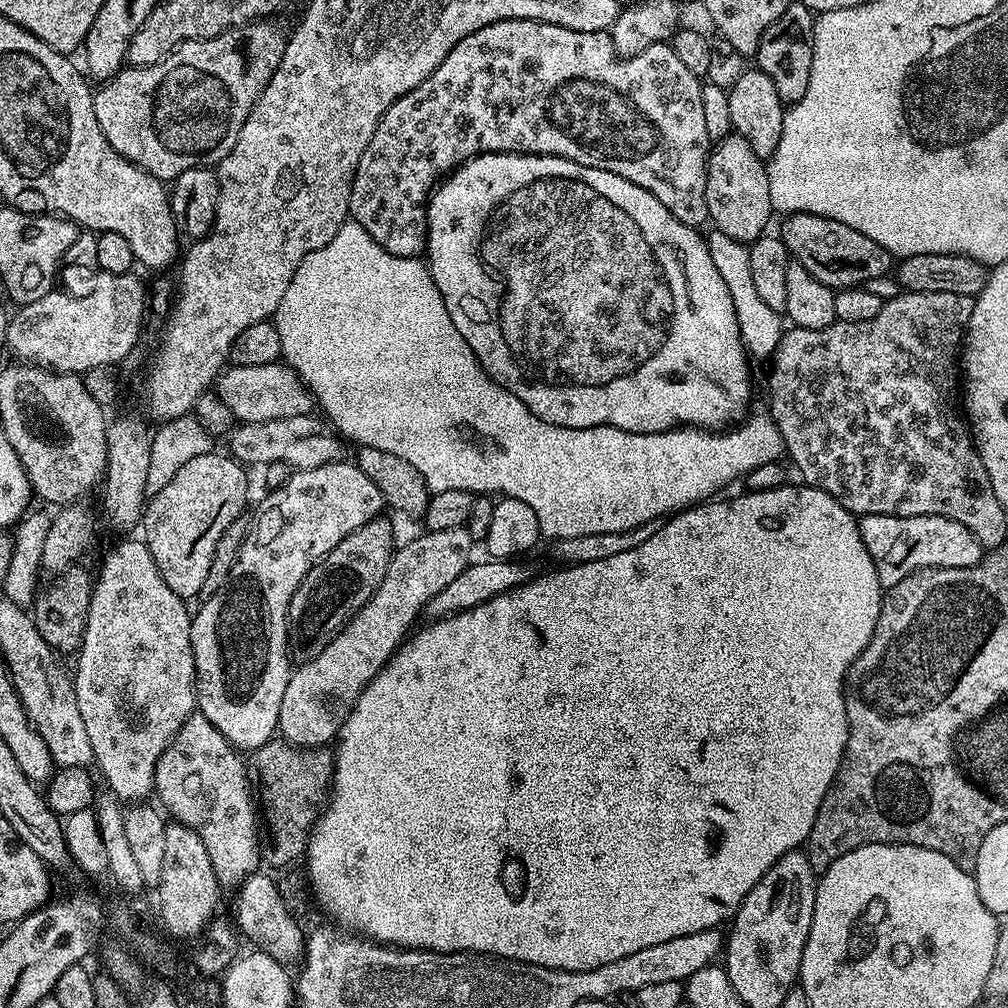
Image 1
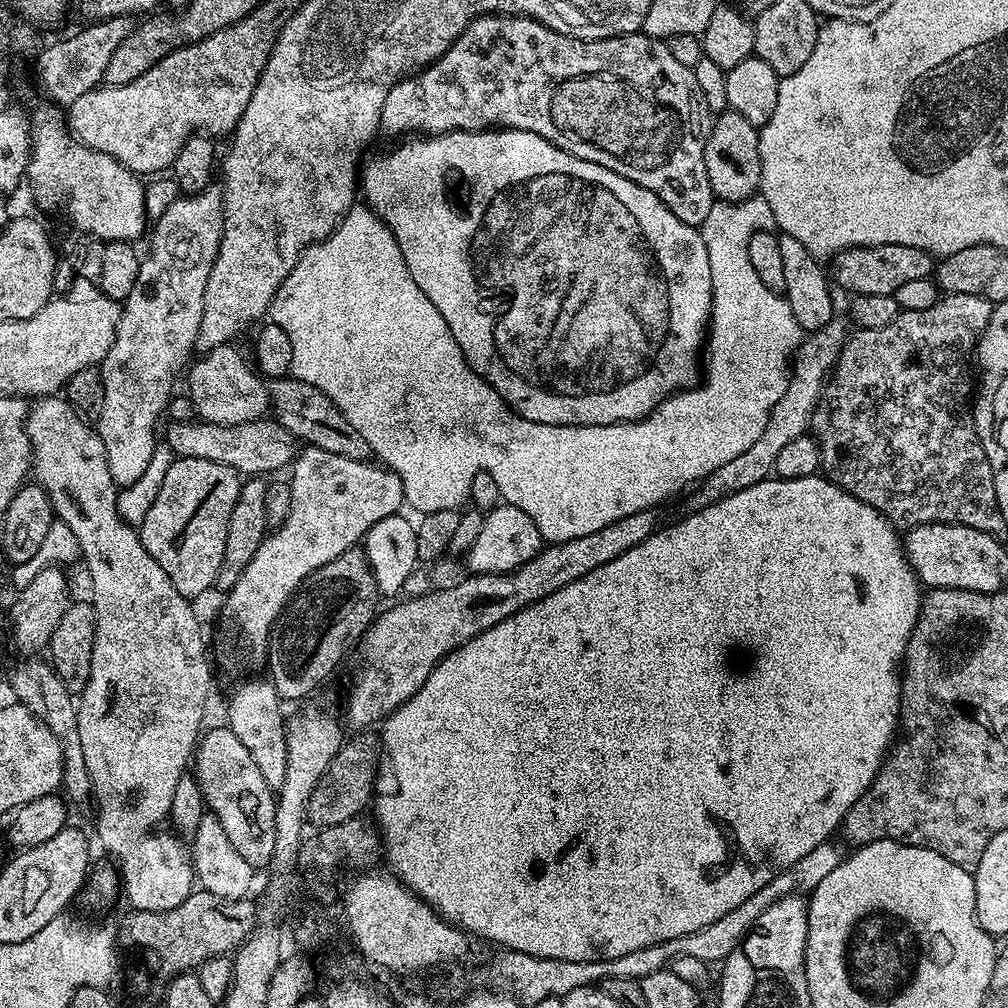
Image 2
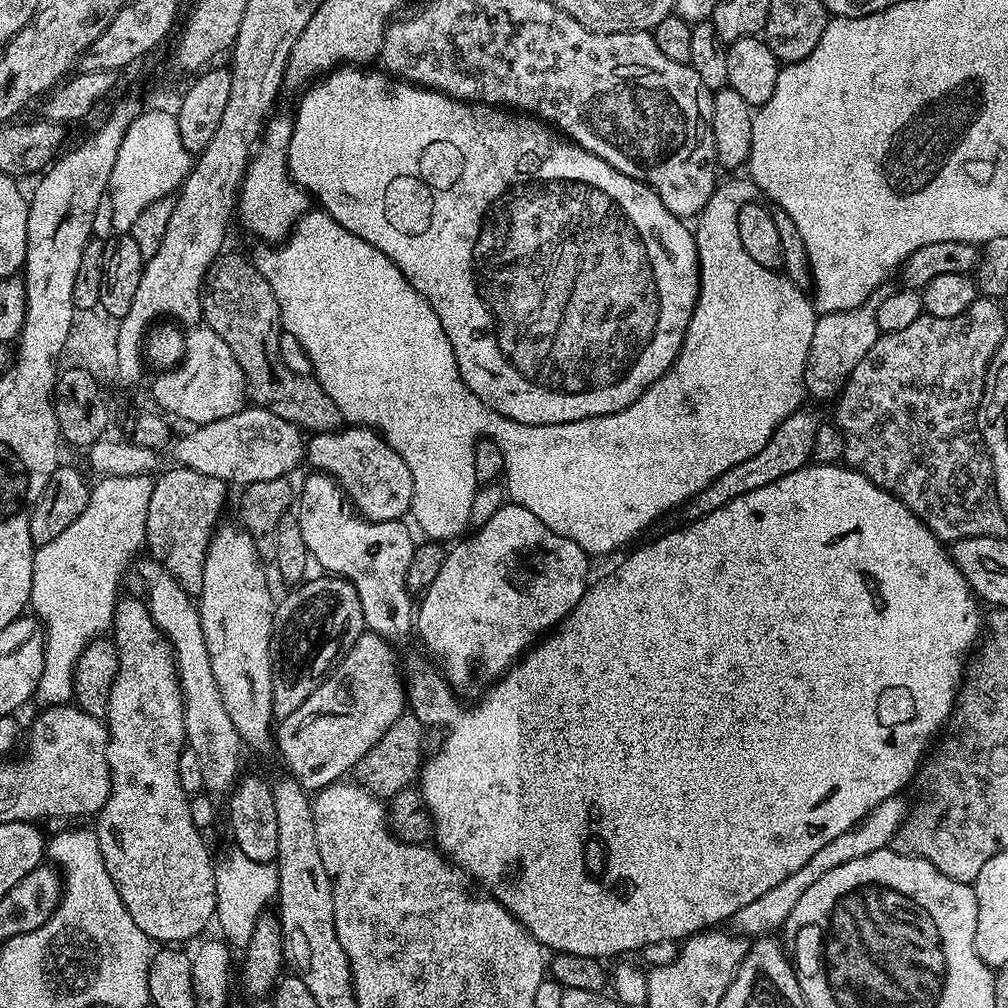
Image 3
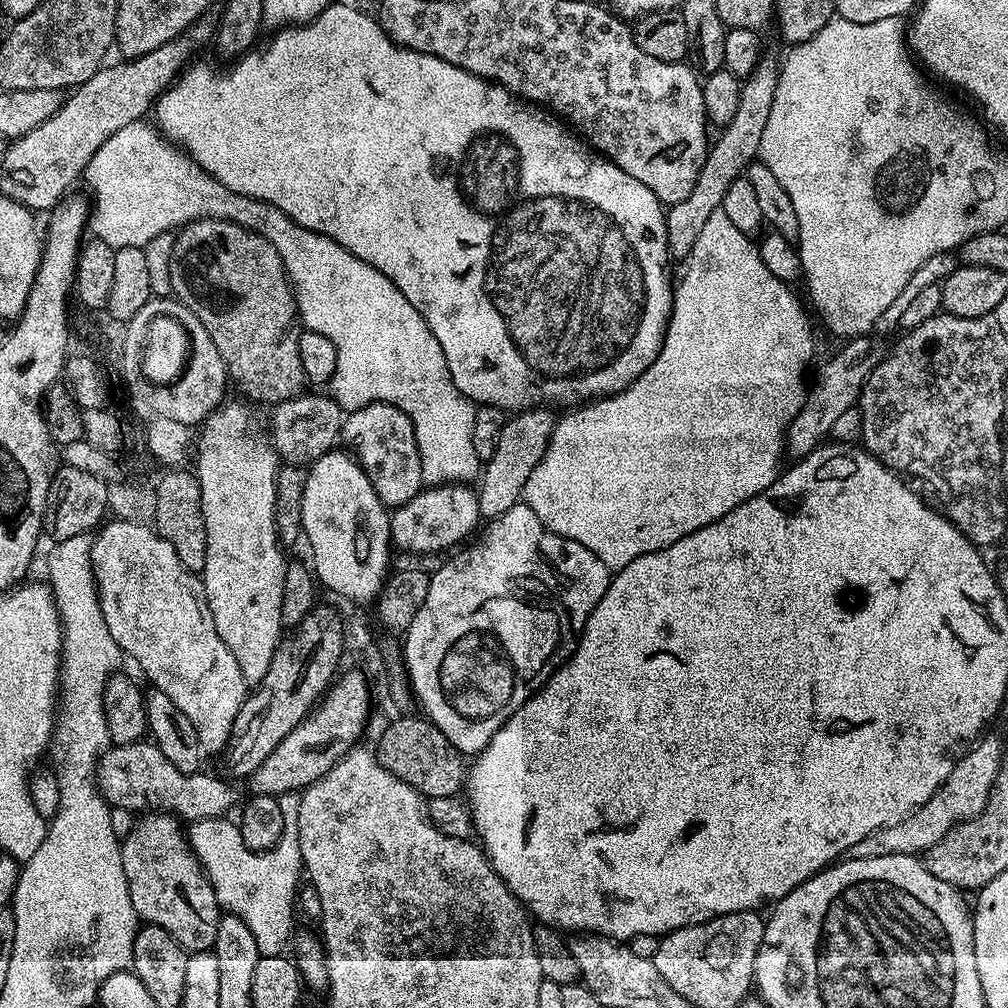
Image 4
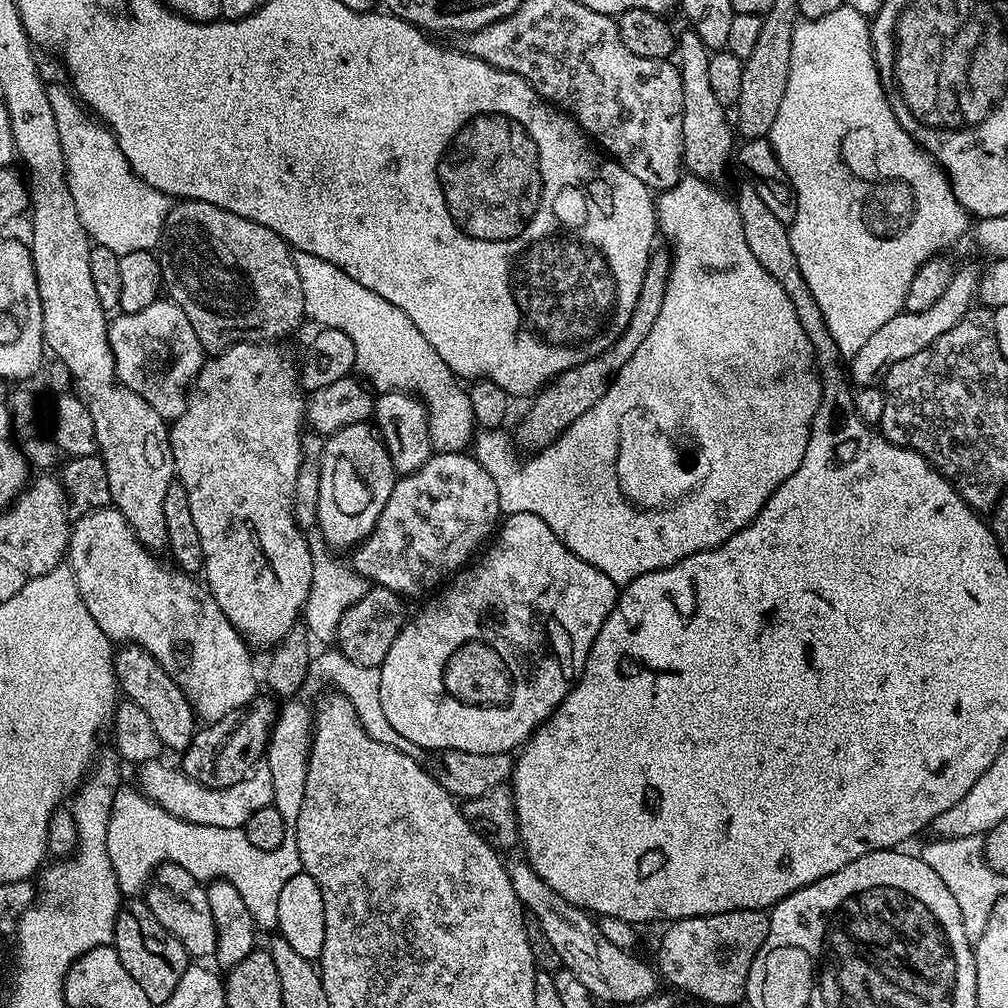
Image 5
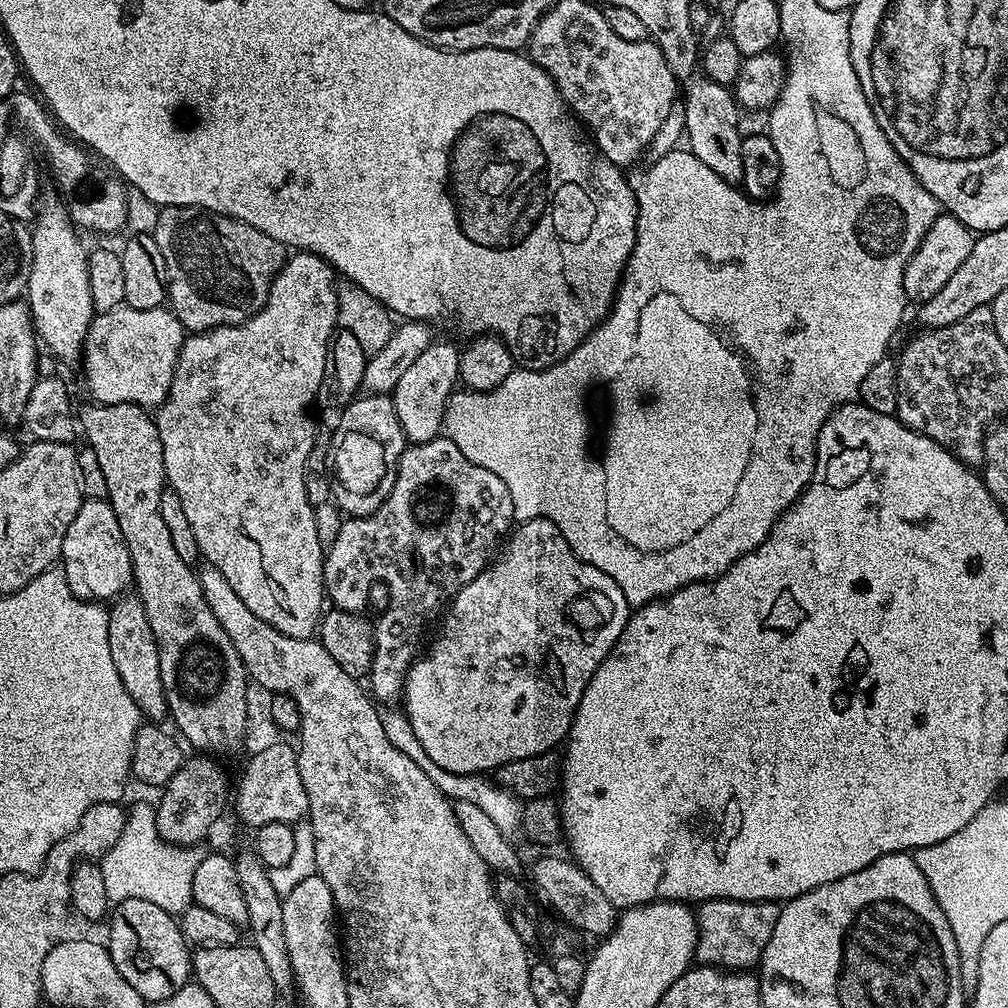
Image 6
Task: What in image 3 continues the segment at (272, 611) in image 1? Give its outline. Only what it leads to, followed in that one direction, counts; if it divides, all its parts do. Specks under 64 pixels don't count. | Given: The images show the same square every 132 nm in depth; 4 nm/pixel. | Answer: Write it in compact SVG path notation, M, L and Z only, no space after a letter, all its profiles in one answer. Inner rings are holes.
M344 426L334 432L318 432L309 435L306 440L306 460L317 472L335 478L336 483L344 490L353 508L366 520L399 520L409 515L414 494L414 478L410 466L394 450L384 437L374 428L363 426Z

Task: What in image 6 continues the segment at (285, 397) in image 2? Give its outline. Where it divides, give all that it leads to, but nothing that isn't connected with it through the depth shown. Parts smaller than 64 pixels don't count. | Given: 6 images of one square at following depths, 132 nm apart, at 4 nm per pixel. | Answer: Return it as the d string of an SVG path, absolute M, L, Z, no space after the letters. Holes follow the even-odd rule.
M161 207L154 235L158 250L162 250L162 258L166 258L167 303L170 311L180 319L189 333L209 332L212 328L221 328L223 324L243 324L254 314L258 314L286 259L285 245L270 238L270 234L262 234L262 230L254 230L254 226L246 222L217 212L208 212L205 208Z

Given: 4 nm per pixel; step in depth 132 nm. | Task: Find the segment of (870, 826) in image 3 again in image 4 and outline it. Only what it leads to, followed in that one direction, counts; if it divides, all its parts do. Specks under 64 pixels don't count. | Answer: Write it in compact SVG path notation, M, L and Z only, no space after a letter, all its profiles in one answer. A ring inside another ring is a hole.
M987 736L977 740L968 749L968 753L956 763L954 770L950 772L950 778L942 782L940 789L923 806L913 810L904 820L874 830L874 834L850 846L847 855L857 860L858 858L882 858L890 854L902 854L903 856L923 854L930 846L940 841L955 824L961 824L964 820L972 820L980 815L986 806L990 790L994 786L994 778L1000 769L1002 755L999 738Z

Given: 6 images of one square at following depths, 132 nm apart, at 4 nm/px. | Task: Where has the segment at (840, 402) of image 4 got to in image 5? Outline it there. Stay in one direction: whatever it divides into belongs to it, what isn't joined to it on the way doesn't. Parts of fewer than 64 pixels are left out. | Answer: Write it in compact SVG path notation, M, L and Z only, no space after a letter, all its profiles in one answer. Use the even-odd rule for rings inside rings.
M964 262L964 264L955 269L950 278L950 286L946 286L938 302L934 302L927 310L918 312L899 312L894 318L890 318L890 322L886 322L875 332L867 342L862 342L862 350L858 350L850 357L850 380L853 385L861 388L874 388L881 383L882 374L888 369L893 368L898 362L903 362L905 358L911 358L913 354L918 354L918 350L926 350L926 346L930 346L930 342L934 342L934 338L942 338L942 334L946 334L946 330L950 330L950 326L954 326L958 322L962 322L962 318L967 312L972 311L974 301L976 300L976 287L980 281L981 269L975 268L975 263Z

